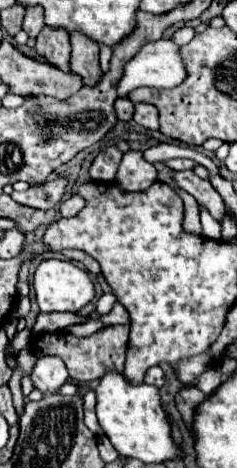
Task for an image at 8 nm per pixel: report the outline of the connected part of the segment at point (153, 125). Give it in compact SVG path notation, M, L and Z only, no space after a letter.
M135 105L135 117L133 117L141 127L145 129L151 129L151 131L157 131L159 129L159 113L157 113L157 107L153 105Z

